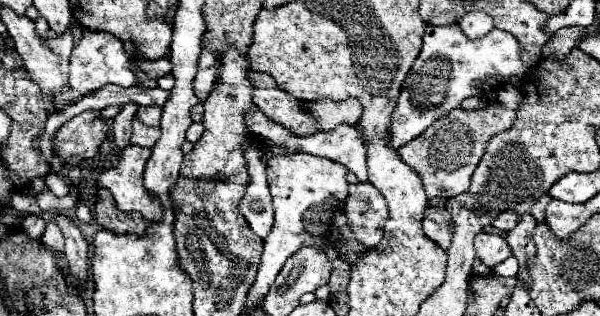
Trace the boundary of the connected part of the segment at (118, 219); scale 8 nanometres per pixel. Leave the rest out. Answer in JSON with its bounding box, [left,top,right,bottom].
[92,168,146,236]

